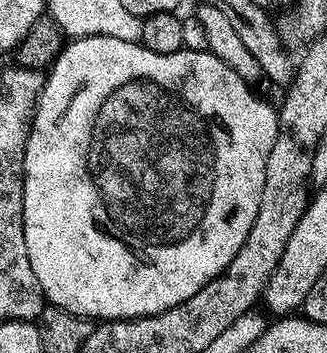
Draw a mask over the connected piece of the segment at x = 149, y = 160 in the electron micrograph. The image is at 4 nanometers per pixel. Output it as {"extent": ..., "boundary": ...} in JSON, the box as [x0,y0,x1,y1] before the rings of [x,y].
{"extent":[23,36,277,322],"boundary":[[[106,36],[73,38],[62,47],[45,76],[45,85],[41,88],[41,96],[37,99],[37,109],[33,112],[33,119],[29,125],[29,137],[25,143],[25,185],[23,186],[23,230],[27,238],[27,258],[31,258],[31,270],[35,270],[35,278],[39,278],[41,292],[52,307],[66,308],[68,312],[88,316],[97,322],[136,320],[139,316],[157,316],[163,310],[171,310],[175,306],[185,304],[187,298],[191,298],[191,294],[199,294],[199,290],[203,290],[207,282],[211,282],[225,271],[235,258],[235,254],[239,254],[243,242],[247,242],[247,234],[251,234],[251,222],[255,222],[255,214],[259,214],[259,194],[263,194],[267,154],[271,154],[277,137],[277,108],[269,105],[265,100],[260,100],[249,88],[252,88],[250,81],[239,78],[239,74],[235,74],[231,66],[224,64],[218,56],[208,50],[204,52],[182,50],[175,54],[155,54],[155,50],[147,50],[140,42],[123,42],[119,38]]]}

